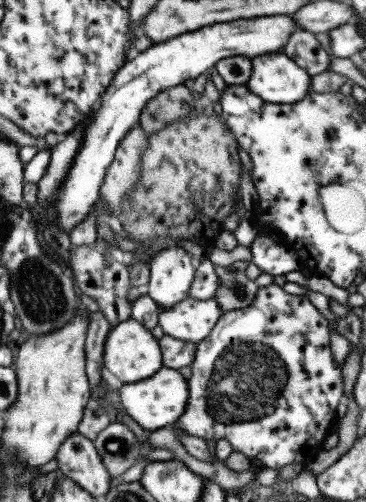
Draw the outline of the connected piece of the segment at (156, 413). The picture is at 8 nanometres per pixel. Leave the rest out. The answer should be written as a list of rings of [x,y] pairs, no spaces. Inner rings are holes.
[[[163,366],[148,379],[136,381],[133,384],[123,384],[118,389],[118,394],[129,417],[132,417],[144,429],[153,431],[165,427],[165,425],[176,423],[183,415],[189,397],[188,380],[179,370]]]

